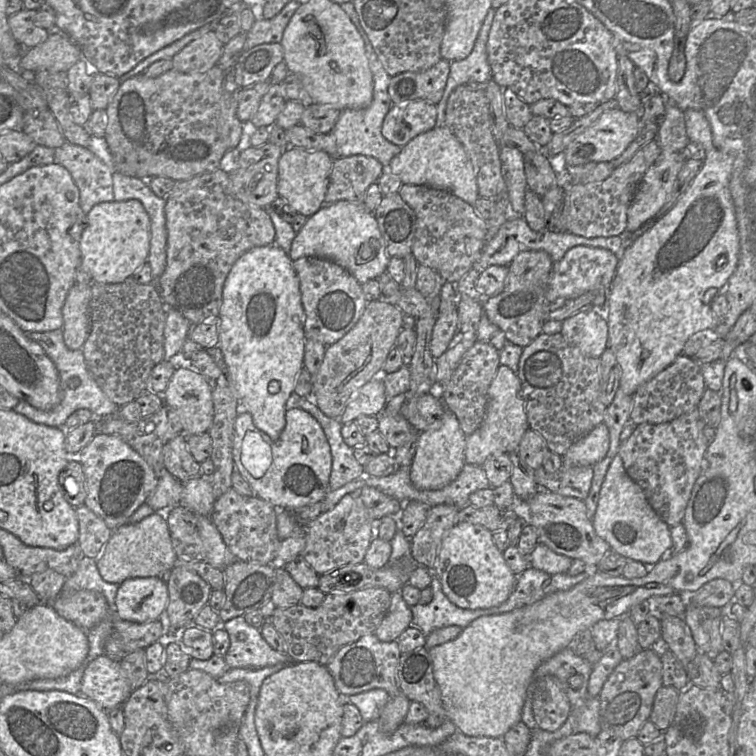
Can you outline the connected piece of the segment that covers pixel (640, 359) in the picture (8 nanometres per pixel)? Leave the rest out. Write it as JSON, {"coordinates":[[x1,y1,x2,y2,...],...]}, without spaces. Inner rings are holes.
{"coordinates":[[715,147,714,150,705,154,701,169,690,183,686,191,679,197,674,206,664,216,659,218,655,224,639,236,633,243,622,251,622,256,612,280,608,300,605,308,601,311,606,315,609,329,609,346,616,354,617,360,621,366,620,387,626,394,634,395,637,389,646,381,653,378,668,365,670,365,677,356,683,353,684,346,688,339,695,333,704,330,714,330,722,320,713,310,713,300,720,294,719,290,728,282,733,275,740,253,740,235,738,230,738,221,736,216,735,204,730,191,730,178,733,166,733,155,724,150]]}

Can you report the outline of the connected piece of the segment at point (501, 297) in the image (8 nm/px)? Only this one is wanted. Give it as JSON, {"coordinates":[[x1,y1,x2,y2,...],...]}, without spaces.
{"coordinates":[[543,250,520,252,508,266,502,292,482,301,484,314,503,331,507,341,524,348,542,333,542,327,548,321,549,303,545,290,552,264,551,257]]}

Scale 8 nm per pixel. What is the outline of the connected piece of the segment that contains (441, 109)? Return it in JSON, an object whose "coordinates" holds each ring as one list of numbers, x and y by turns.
{"coordinates":[[491,7,484,19,482,28,474,44,472,52,463,60,452,61,449,76,442,99,436,104,436,127,443,126,445,109,451,92,459,85,477,83,485,85,492,79,492,72,487,56,487,40,494,21,496,9]]}

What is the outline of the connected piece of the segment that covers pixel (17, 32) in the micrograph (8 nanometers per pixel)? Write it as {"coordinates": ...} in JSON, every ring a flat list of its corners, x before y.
{"coordinates":[[22,9,8,16,8,26,13,38,25,49,43,43,49,36,46,29,36,24,36,10]]}

